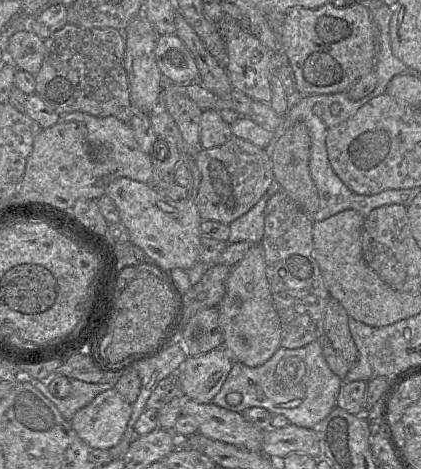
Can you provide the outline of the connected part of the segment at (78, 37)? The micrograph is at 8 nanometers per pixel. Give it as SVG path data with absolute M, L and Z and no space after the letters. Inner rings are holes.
M67 23L44 40L42 66L34 75L35 93L58 114L85 112L97 117L113 116L130 124L132 103L124 61L100 43L90 29Z

